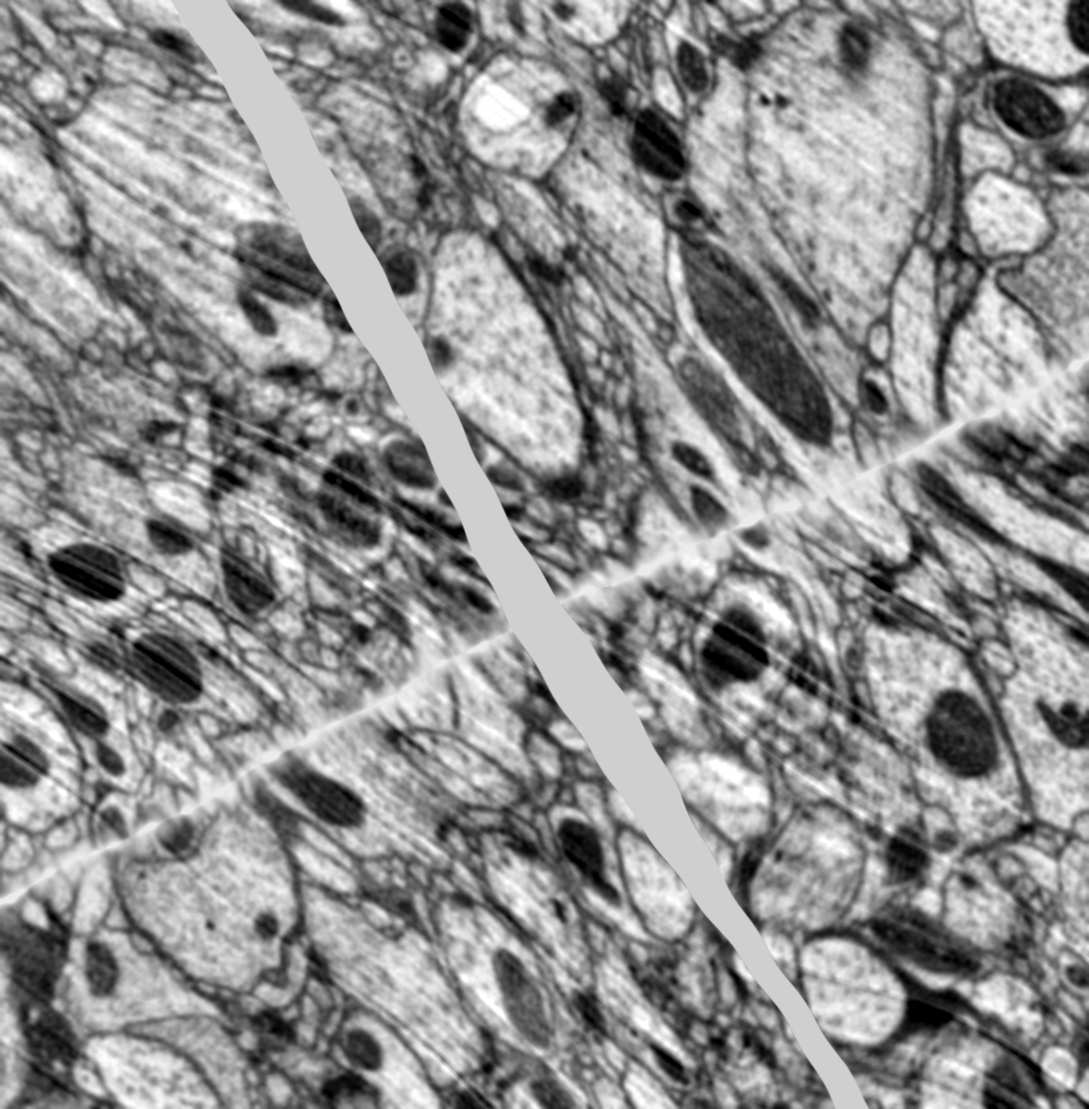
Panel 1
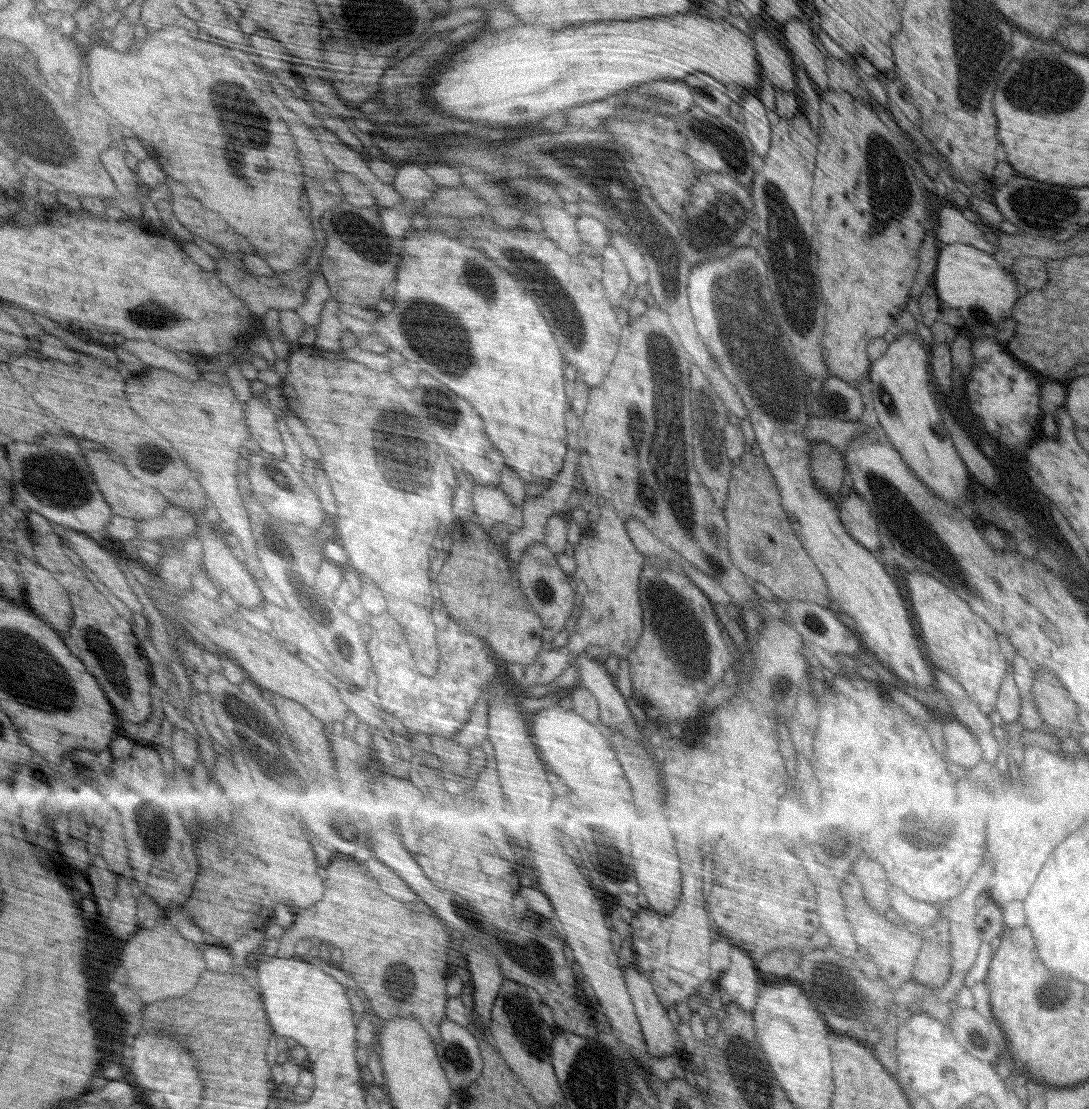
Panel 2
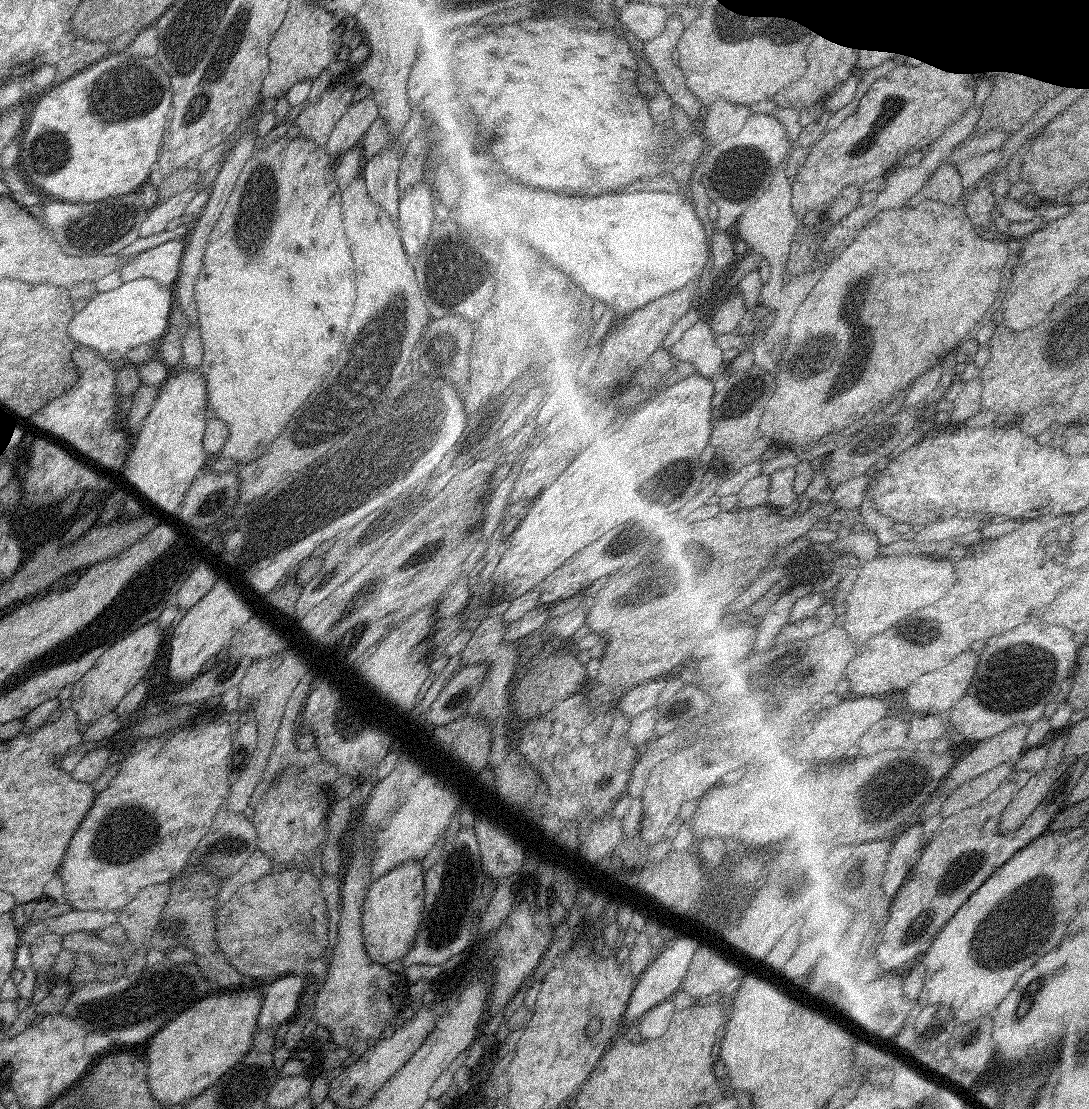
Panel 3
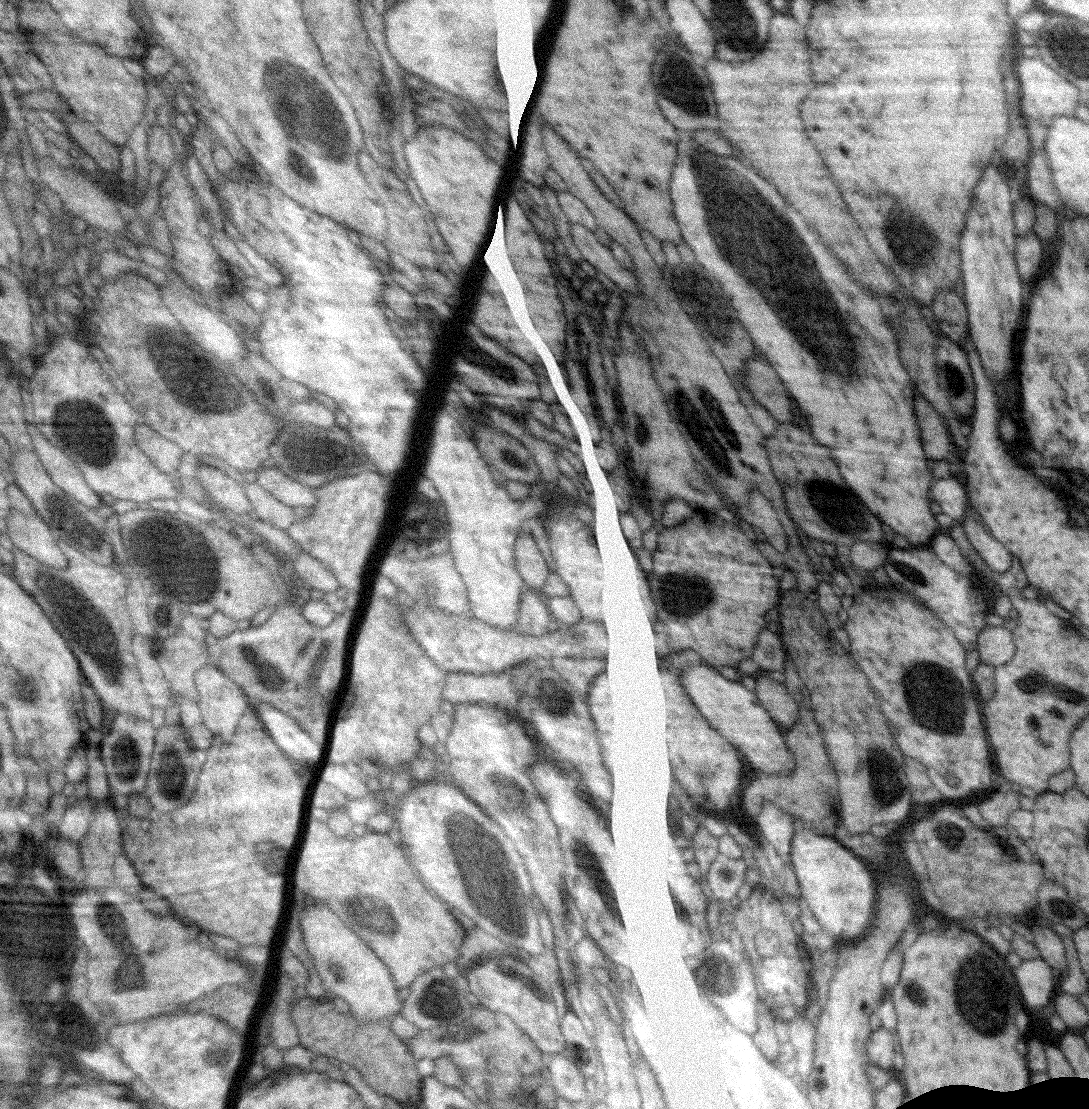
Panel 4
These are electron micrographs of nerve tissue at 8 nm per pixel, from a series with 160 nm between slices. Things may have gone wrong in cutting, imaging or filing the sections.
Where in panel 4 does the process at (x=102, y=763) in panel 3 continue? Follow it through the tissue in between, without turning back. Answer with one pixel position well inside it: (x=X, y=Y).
(x=996, y=647)

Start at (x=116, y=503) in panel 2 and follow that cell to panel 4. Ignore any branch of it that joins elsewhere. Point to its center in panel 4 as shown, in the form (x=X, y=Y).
(x=166, y=455)

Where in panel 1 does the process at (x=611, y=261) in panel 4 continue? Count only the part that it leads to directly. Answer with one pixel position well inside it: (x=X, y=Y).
(x=585, y=318)

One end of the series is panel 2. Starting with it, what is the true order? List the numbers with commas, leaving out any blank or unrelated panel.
2, 3, 1, 4

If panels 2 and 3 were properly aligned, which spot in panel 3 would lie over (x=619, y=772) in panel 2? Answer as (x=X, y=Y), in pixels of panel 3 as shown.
(x=402, y=817)

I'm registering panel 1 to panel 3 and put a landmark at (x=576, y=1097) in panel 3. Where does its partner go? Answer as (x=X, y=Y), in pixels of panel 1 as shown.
(x=470, y=1014)

